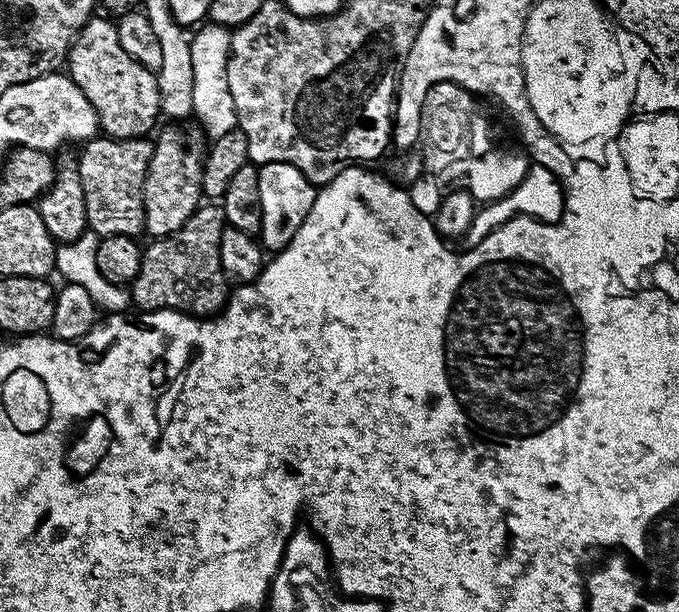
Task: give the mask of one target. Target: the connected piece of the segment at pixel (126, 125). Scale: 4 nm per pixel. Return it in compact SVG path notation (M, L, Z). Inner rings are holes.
M93 18L86 22L86 26L76 35L68 50L66 72L82 90L82 94L86 94L86 98L90 98L90 106L94 106L100 119L100 128L108 131L105 133L111 139L139 140L147 137L148 131L152 127L154 127L153 129L157 127L156 119L161 119L162 116L156 72L142 66L142 62L130 58L130 54L126 54L126 50L122 50L122 42L118 42L118 30L115 23L111 19L108 20Z

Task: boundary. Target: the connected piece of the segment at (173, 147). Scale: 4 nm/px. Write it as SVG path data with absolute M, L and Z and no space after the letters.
M172 126L176 128L159 129L160 141L157 139L154 144L154 151L150 158L150 166L148 173L144 179L144 232L152 238L161 236L169 236L174 234L174 230L178 230L190 219L200 207L202 203L203 192L203 168L206 157L205 145L200 145L200 140L196 136L192 136L188 140L188 136L183 132L183 127Z

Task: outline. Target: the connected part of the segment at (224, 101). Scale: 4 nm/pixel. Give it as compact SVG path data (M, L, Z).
M211 22L197 27L195 32L190 46L190 58L194 65L192 110L195 119L200 119L201 126L209 132L209 137L215 138L238 127L234 98L228 89L228 55L232 49L232 38L228 28Z

